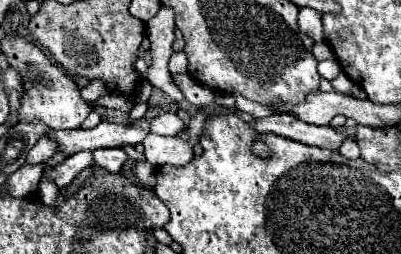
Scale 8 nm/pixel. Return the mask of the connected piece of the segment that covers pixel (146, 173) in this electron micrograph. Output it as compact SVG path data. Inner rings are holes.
M148 161L136 163L136 178L142 187L153 189L156 183L156 174L154 167Z

